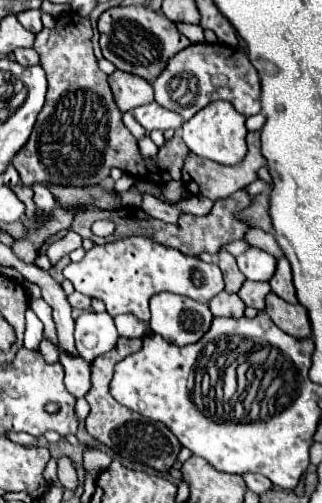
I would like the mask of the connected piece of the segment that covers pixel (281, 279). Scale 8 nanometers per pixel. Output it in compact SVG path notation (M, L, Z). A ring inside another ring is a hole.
M278 258L278 268L274 272L274 276L270 278L270 286L272 286L272 292L276 296L280 296L282 300L290 302L290 304L296 304L298 298L296 298L296 290L294 290L294 284L292 284L292 270L290 270L290 264L286 262L286 258Z

